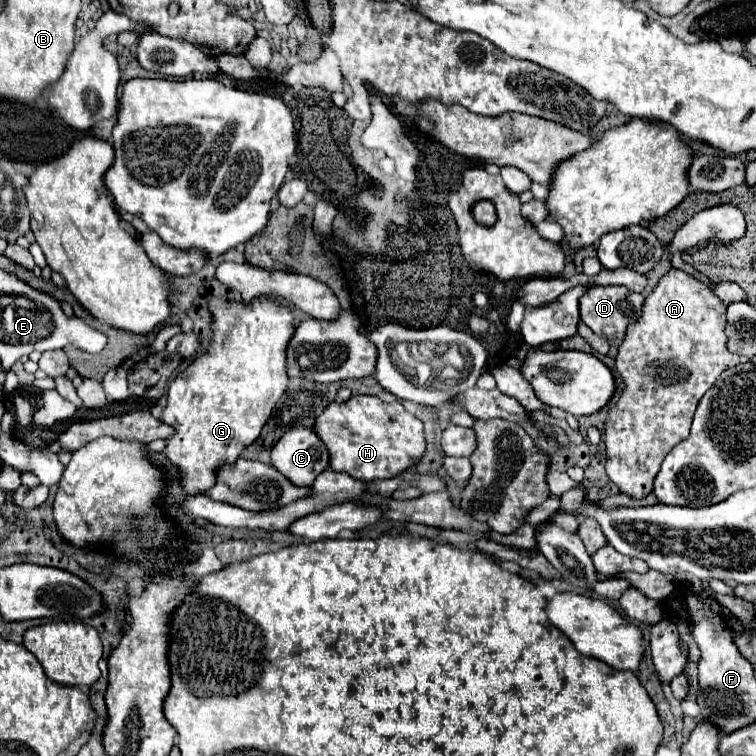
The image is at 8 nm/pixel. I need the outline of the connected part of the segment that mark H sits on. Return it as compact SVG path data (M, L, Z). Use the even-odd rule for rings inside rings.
M354 395L346 403L330 403L316 417L314 431L330 451L330 469L344 471L364 483L404 473L422 459L426 445L418 417L410 415L398 401L386 403L372 395Z

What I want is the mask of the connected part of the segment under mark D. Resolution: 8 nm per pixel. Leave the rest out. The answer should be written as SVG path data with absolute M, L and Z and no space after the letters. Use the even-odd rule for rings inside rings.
M610 285L610 287L592 287L588 293L580 297L580 319L586 323L596 335L612 341L612 339L624 339L626 327L640 319L644 305L644 295L634 293L628 287L622 285Z

